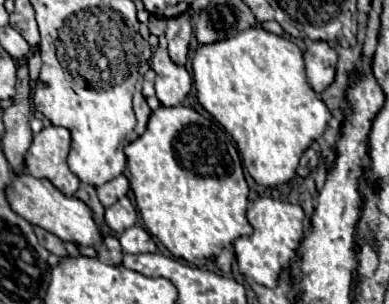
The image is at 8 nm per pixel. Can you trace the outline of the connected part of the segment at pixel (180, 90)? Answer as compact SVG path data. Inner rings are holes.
M164 36L158 39L159 46L151 58L151 68L157 74L155 90L157 90L159 102L167 108L173 108L173 106L179 106L187 98L193 80L185 68L171 62L167 54L167 39Z

